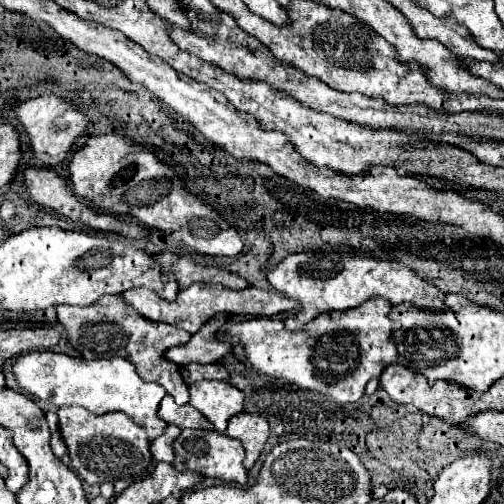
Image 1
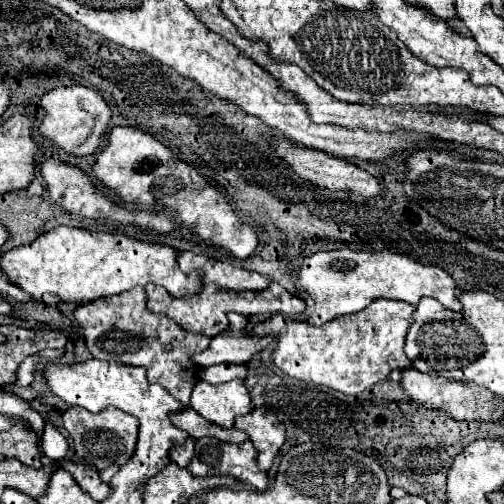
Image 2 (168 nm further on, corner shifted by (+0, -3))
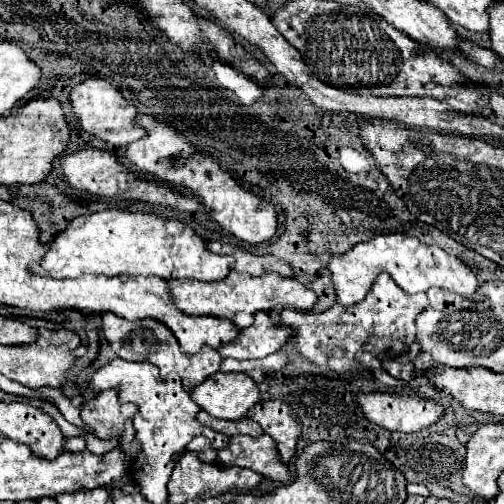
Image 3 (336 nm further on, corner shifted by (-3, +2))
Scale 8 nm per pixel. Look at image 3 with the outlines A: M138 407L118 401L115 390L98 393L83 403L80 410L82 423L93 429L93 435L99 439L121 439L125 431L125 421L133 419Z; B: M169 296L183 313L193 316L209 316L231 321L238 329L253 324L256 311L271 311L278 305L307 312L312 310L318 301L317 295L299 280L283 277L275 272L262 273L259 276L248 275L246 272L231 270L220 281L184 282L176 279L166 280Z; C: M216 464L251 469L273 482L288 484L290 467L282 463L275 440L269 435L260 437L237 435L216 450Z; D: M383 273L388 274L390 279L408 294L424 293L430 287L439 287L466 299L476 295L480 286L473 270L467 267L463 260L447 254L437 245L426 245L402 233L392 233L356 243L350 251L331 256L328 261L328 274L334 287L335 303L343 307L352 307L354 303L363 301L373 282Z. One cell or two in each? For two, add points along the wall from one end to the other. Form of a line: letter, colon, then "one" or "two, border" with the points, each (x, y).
A: one
B: one
C: one
D: one

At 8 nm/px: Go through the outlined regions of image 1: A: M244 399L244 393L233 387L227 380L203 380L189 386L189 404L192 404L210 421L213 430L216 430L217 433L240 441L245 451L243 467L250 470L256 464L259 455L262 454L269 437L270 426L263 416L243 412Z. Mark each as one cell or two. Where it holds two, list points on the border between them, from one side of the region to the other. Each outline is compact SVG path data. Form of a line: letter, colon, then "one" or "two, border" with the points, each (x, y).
A: two, border (242, 412), (238, 412), (227, 421), (225, 434)

